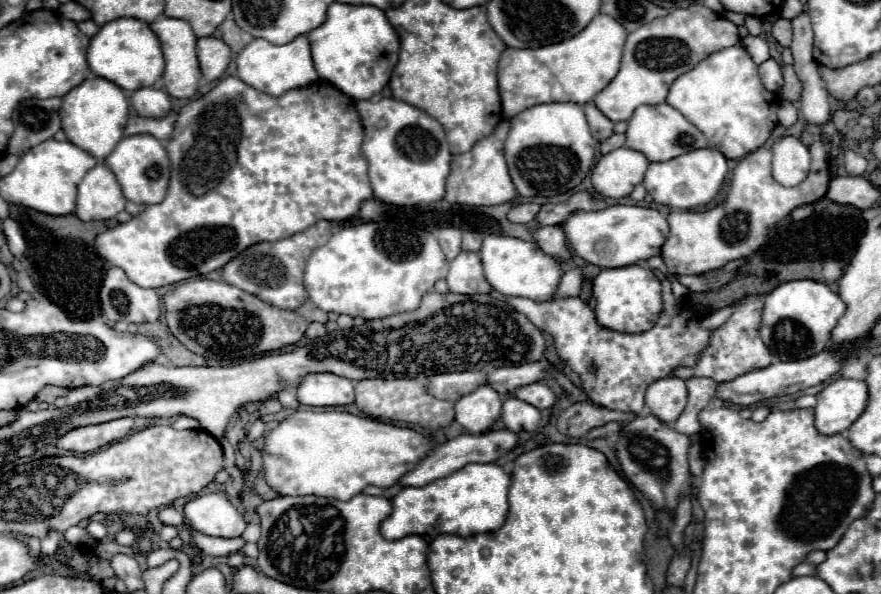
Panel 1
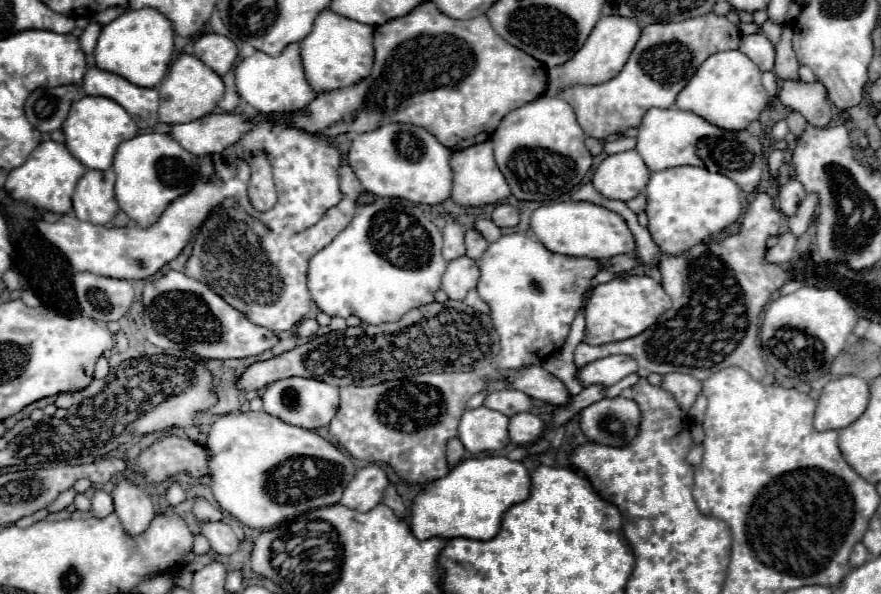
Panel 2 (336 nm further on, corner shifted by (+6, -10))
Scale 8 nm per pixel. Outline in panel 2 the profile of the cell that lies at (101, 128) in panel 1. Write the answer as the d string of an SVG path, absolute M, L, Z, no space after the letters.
M83 96L79 102L71 106L71 112L67 120L63 122L63 134L65 134L67 150L81 164L85 164L87 168L95 168L95 170L109 170L115 148L121 142L133 138L137 134L137 126L117 102L103 98L103 96Z

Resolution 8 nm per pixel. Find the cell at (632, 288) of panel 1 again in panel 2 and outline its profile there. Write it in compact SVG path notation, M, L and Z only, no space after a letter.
M617 276L611 282L599 284L593 290L585 306L587 330L583 342L591 346L599 346L607 342L633 338L643 330L647 330L669 308L671 308L671 298L663 290L663 286L651 276Z

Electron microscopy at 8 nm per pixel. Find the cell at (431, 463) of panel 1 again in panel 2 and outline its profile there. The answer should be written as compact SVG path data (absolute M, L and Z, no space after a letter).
M365 466L357 470L353 482L345 488L341 504L357 512L369 512L383 500L387 486L389 478L381 466Z

